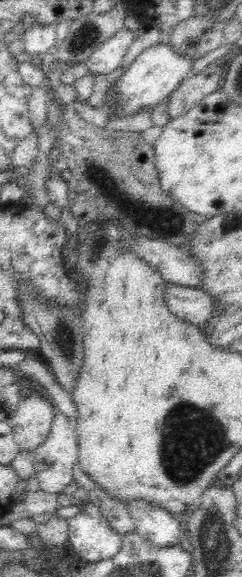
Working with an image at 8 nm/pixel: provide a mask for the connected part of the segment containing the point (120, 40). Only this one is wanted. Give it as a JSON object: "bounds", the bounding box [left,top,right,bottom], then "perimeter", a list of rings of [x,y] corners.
{"bounds":[85,29,136,76],"perimeter":[[[125,29],[117,31],[113,37],[109,37],[105,43],[101,43],[95,51],[86,59],[85,65],[88,73],[94,76],[105,75],[115,71],[121,66],[123,57],[130,45],[136,39],[136,33]]]}

